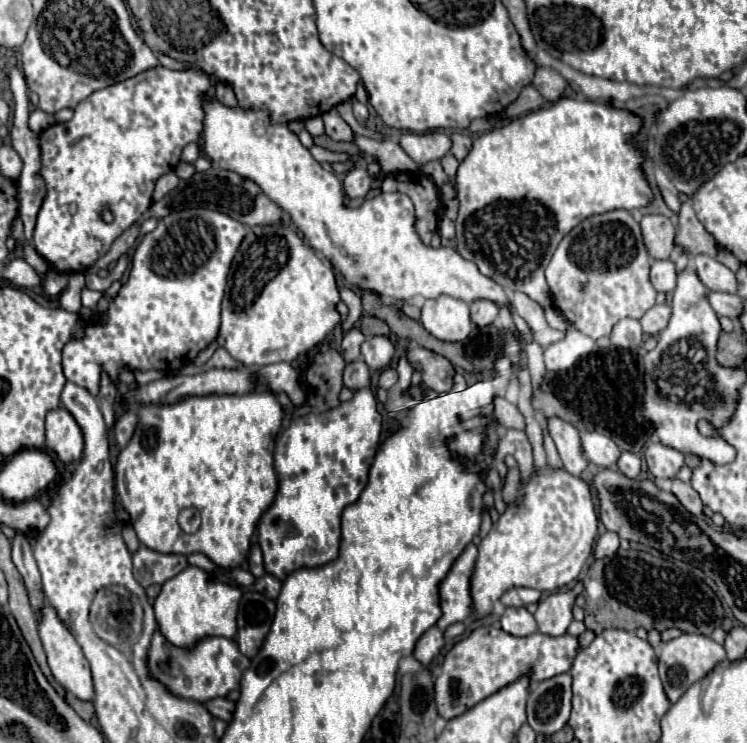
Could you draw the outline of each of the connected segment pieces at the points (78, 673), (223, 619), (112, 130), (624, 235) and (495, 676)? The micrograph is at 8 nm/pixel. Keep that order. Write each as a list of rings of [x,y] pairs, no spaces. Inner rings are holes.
[[[47,601],[39,609],[39,615],[41,615],[39,617],[39,637],[43,641],[43,649],[47,653],[47,661],[49,661],[49,669],[53,673],[53,677],[57,679],[57,683],[61,683],[67,689],[67,693],[73,693],[75,697],[79,697],[83,701],[93,701],[93,697],[95,697],[93,681],[91,681],[91,671],[89,671],[89,663],[83,655],[83,649],[71,635],[69,627],[59,619],[55,607],[51,607]]]
[[[189,565],[179,575],[163,583],[163,589],[153,605],[155,619],[165,639],[177,647],[191,647],[207,635],[221,635],[231,639],[235,637],[235,617],[241,597],[243,591],[239,585],[225,583],[201,567]]]
[[[165,67],[149,69],[123,83],[99,89],[75,107],[69,123],[57,123],[39,135],[41,141],[41,177],[47,183],[47,197],[41,205],[33,247],[57,273],[83,273],[103,257],[113,241],[151,207],[155,181],[173,171],[187,143],[199,141],[203,131],[201,93],[211,87],[209,75],[189,69],[171,71]],[[109,207],[113,221],[105,223],[101,211]]]
[[[623,209],[593,215],[581,221],[559,243],[545,277],[555,305],[581,333],[591,339],[609,337],[613,327],[625,319],[641,319],[653,305],[657,291],[649,281],[651,257],[643,243],[639,223]]]
[[[479,627],[445,655],[441,675],[435,679],[437,711],[443,719],[453,719],[525,673],[529,673],[535,683],[559,673],[569,673],[579,651],[581,645],[575,635],[551,637],[533,633],[529,637],[513,637],[497,627]]]

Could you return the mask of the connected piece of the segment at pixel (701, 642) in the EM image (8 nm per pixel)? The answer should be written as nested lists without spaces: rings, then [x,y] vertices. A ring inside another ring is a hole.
[[[683,633],[681,637],[671,639],[669,643],[663,643],[661,653],[659,653],[659,675],[661,675],[669,701],[675,703],[695,681],[705,677],[725,657],[727,655],[725,655],[723,645],[715,643],[707,635],[699,635],[699,633]]]

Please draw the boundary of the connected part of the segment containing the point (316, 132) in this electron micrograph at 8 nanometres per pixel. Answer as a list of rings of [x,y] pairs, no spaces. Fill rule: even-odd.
[[[317,115],[317,117],[311,117],[311,119],[305,120],[305,129],[311,133],[311,137],[319,137],[325,133],[325,127],[323,127],[323,119]]]

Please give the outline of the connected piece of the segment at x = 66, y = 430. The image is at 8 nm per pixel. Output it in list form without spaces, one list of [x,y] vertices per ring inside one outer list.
[[[59,407],[47,413],[47,447],[51,453],[57,453],[57,459],[63,463],[79,461],[83,455],[83,431],[75,417]]]

